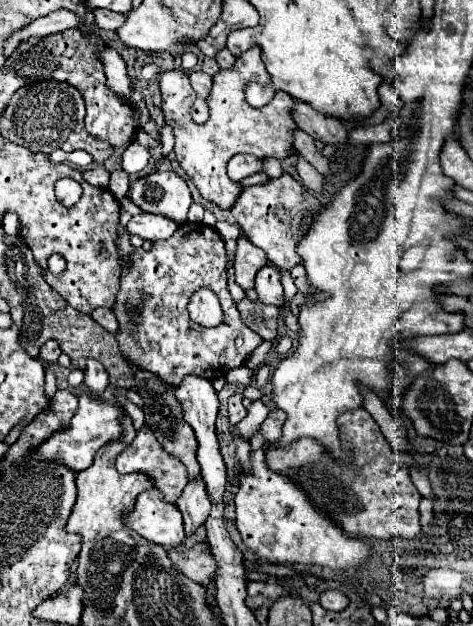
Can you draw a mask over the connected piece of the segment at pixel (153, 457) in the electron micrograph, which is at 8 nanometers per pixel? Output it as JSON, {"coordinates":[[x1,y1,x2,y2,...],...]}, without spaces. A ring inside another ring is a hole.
{"coordinates":[[143,426,131,446,117,456,117,470,121,474,149,474,155,480,155,486,163,492,165,500,171,502,181,496,185,484,189,482,185,466,161,448,155,434,147,426]]}

